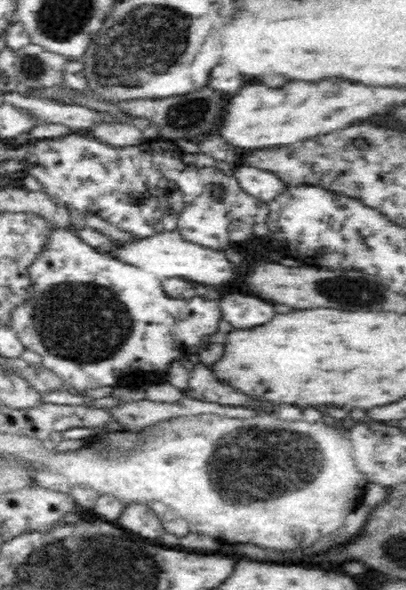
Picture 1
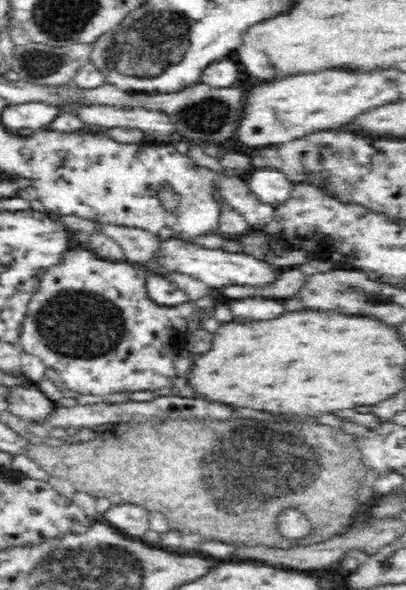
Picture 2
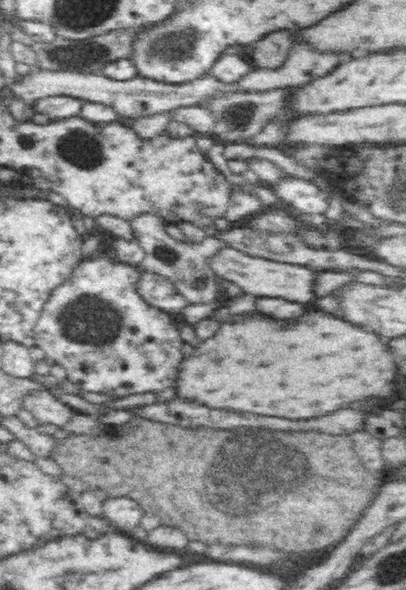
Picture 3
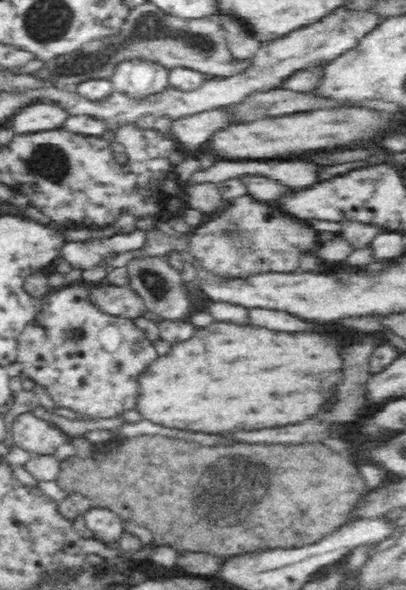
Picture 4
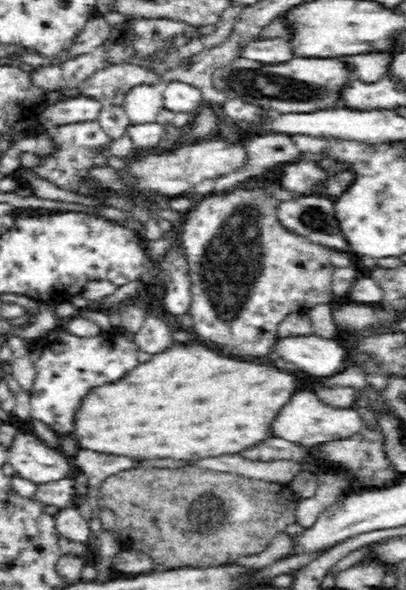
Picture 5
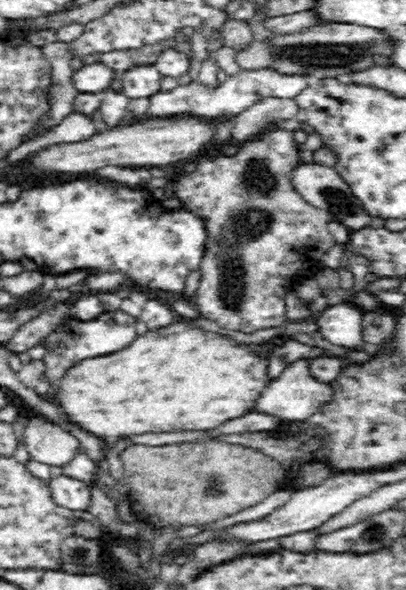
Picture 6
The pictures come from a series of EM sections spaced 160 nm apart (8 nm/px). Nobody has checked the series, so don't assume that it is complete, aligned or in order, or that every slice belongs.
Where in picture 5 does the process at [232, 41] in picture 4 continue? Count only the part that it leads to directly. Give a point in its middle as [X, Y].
[276, 50]

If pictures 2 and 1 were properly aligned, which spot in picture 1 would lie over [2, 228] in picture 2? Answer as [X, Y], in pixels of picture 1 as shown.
[2, 228]

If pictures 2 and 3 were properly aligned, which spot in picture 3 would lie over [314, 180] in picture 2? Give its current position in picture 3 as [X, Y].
[330, 182]

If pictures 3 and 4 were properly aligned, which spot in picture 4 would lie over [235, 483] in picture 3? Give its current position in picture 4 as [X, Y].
[224, 494]

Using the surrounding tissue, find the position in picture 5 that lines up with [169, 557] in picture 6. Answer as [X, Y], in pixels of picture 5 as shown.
[155, 585]

